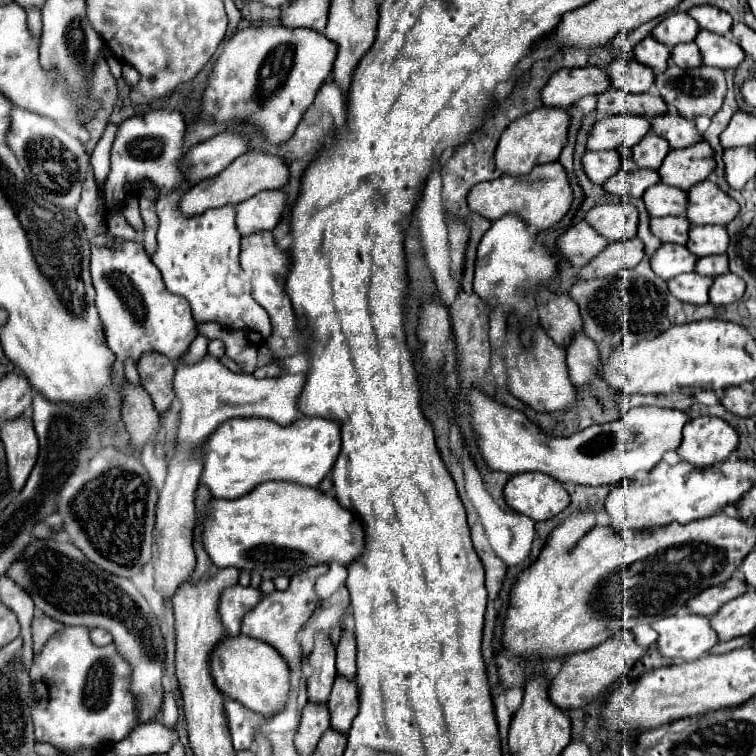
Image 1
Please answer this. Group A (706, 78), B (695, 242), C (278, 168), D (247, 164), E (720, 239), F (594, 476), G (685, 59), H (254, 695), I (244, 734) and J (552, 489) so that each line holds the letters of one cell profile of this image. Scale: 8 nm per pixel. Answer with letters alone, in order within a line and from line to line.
A
B E
C D
F
G
H
I
J

